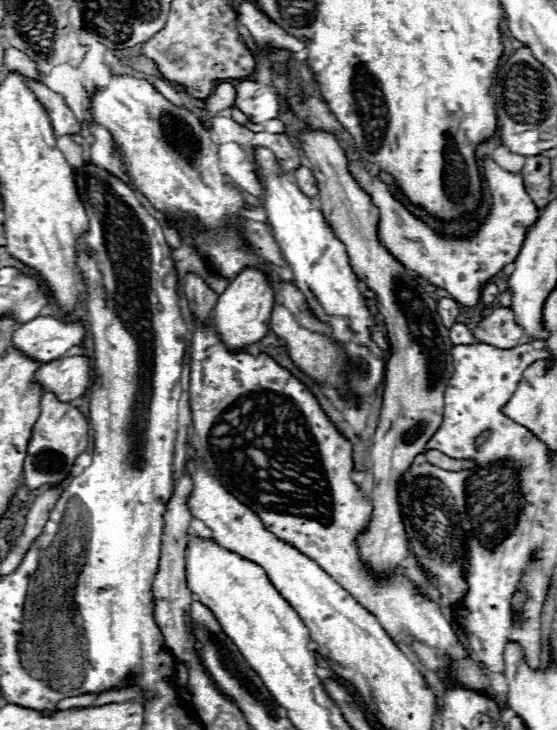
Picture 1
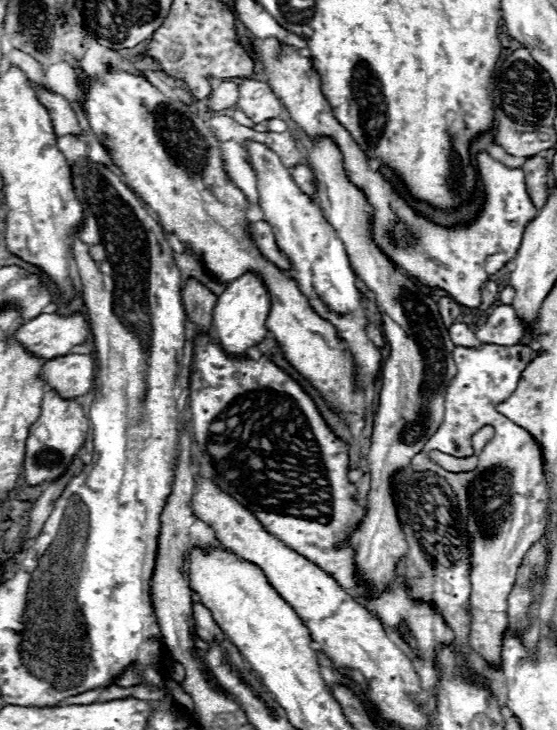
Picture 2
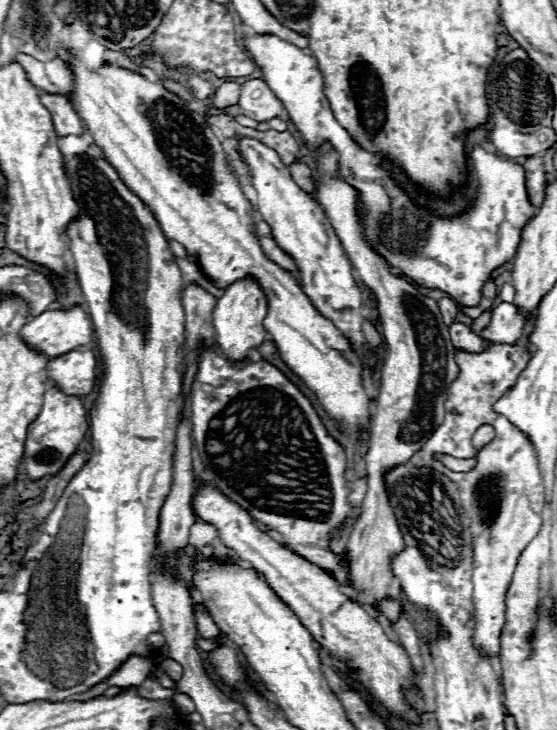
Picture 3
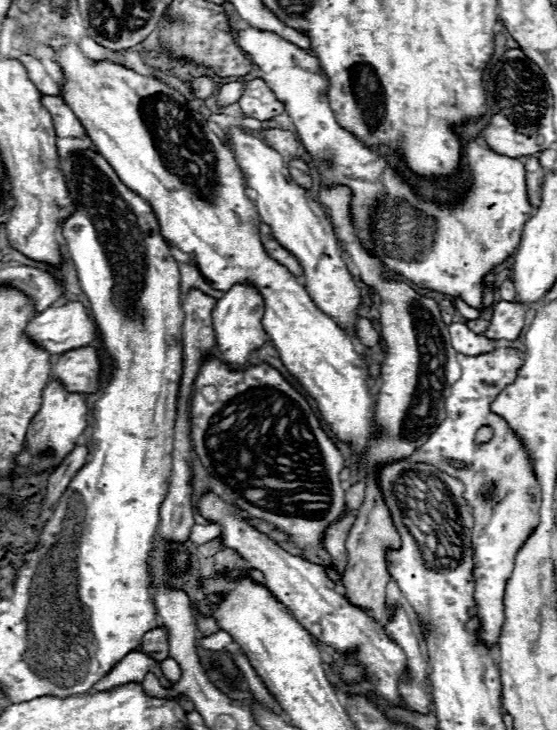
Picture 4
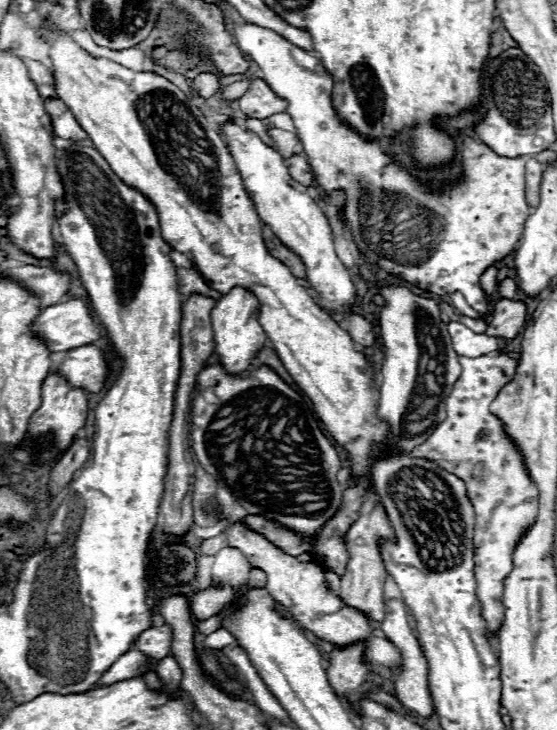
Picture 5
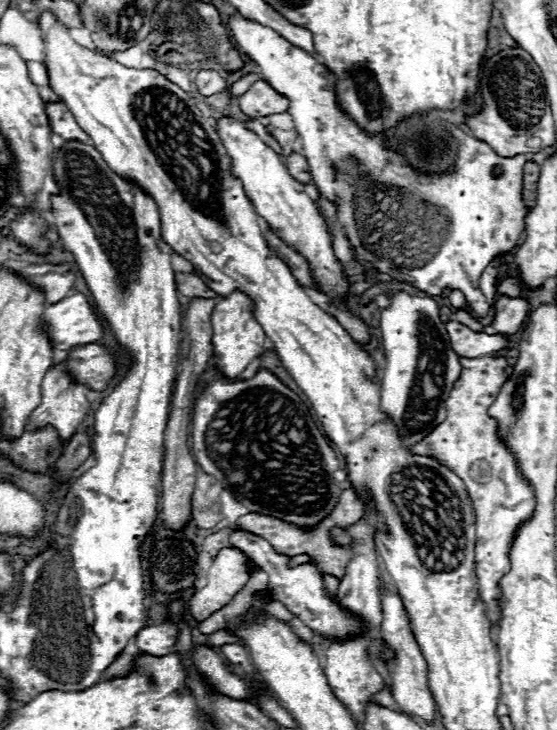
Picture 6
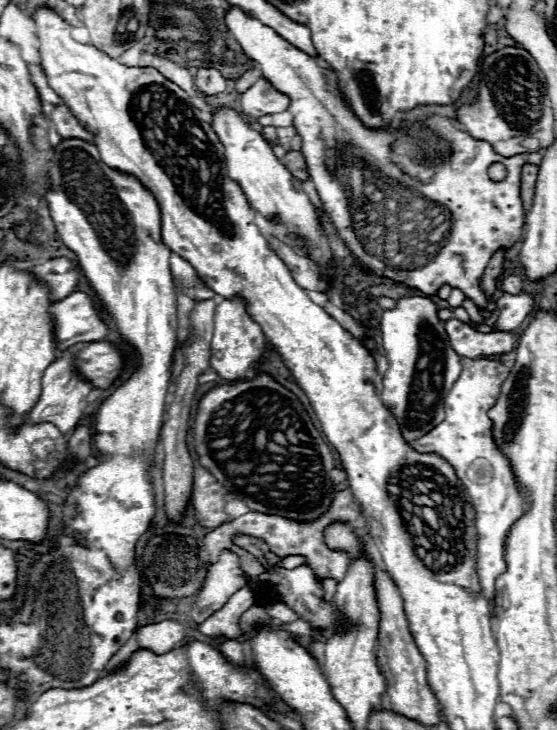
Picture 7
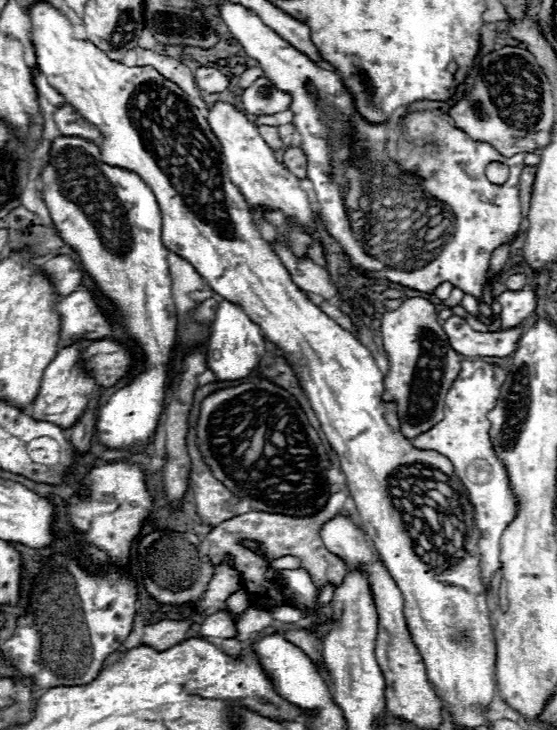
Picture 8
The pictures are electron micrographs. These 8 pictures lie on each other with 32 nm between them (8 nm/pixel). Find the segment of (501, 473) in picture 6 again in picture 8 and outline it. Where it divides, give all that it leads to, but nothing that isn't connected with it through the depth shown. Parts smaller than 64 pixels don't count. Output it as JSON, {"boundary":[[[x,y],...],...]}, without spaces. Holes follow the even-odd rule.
{"boundary":[[[462,360],[460,374],[446,394],[444,420],[438,422],[438,426],[432,426],[430,430],[426,430],[426,434],[418,434],[418,438],[412,440],[416,448],[436,450],[442,456],[446,456],[452,462],[456,476],[466,486],[470,502],[474,506],[474,522],[480,530],[478,544],[482,554],[480,566],[482,566],[484,584],[488,584],[492,574],[500,568],[498,542],[504,528],[510,524],[510,520],[516,514],[516,506],[514,506],[512,492],[508,488],[504,466],[498,462],[490,444],[490,436],[488,436],[490,422],[486,418],[486,414],[496,406],[496,400],[500,396],[500,386],[504,380],[506,380],[504,368],[498,368],[488,362]]]}

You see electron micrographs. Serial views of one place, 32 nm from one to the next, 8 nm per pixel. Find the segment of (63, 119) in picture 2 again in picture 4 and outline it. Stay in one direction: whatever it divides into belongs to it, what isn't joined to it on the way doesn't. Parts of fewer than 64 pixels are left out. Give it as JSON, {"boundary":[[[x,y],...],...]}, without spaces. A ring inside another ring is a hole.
{"boundary":[[[42,96],[42,104],[52,116],[54,132],[58,138],[84,138],[86,130],[82,128],[76,114],[60,96]]]}

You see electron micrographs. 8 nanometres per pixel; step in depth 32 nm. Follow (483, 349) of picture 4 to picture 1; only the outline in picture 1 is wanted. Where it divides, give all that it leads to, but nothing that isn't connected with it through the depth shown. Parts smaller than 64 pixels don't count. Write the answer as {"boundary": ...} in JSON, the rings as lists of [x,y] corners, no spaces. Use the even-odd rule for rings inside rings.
{"boundary":[[[456,322],[456,324],[450,328],[450,340],[452,340],[452,344],[464,344],[464,346],[478,344],[478,340],[476,340],[474,334],[472,334],[472,330],[470,330],[466,324],[460,324],[460,322]]]}

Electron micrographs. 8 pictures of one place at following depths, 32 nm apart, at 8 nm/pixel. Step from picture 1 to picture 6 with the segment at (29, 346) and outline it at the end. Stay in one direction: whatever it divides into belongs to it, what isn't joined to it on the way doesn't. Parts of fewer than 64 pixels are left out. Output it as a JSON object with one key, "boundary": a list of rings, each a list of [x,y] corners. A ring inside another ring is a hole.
{"boundary":[[[80,292],[50,304],[44,314],[54,350],[70,350],[78,344],[90,344],[104,336],[92,304]]]}

